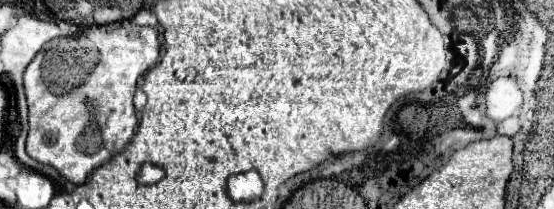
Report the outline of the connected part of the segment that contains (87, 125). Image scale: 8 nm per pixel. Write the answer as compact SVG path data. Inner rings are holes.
M126 19L112 25L84 27L80 35L48 41L24 71L24 89L30 109L30 133L26 139L28 155L38 163L56 167L68 181L82 185L96 167L108 161L114 153L122 151L138 125L136 109L132 105L138 77L152 69L160 59L162 45L158 35L158 27L136 25ZM108 139L116 141L114 151L106 149L104 143Z

